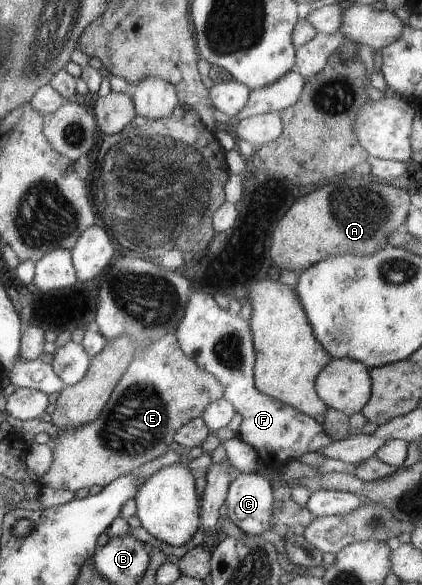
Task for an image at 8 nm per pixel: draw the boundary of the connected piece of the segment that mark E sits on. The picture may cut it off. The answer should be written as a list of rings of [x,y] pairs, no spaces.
[[[174,333],[142,345],[114,385],[98,417],[76,429],[58,431],[56,437],[48,439],[52,463],[37,479],[39,485],[73,492],[81,487],[108,485],[166,453],[176,430],[201,416],[206,405],[223,397],[222,391],[214,375],[182,353]]]

